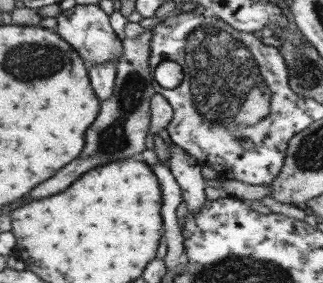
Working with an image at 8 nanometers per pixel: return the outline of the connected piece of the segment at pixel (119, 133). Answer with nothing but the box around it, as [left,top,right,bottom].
[17,30,155,206]

